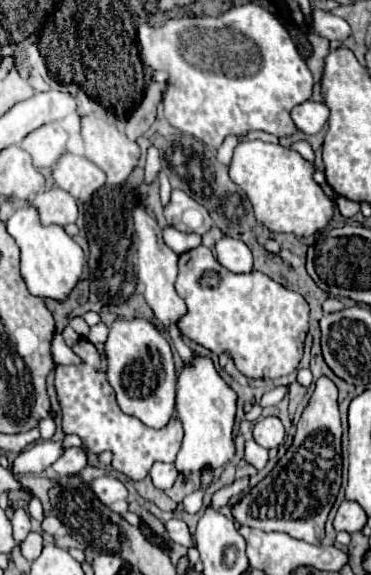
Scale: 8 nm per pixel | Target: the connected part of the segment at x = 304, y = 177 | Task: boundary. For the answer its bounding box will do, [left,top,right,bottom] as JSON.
[229,141,333,237]

